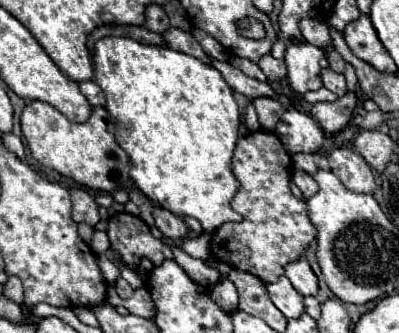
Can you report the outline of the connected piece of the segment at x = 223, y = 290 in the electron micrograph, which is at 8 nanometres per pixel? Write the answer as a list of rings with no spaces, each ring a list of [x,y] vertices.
[[[222,280],[218,282],[212,292],[210,292],[212,300],[226,312],[226,314],[234,314],[238,310],[238,292],[234,288],[234,284],[230,284],[230,280]]]

